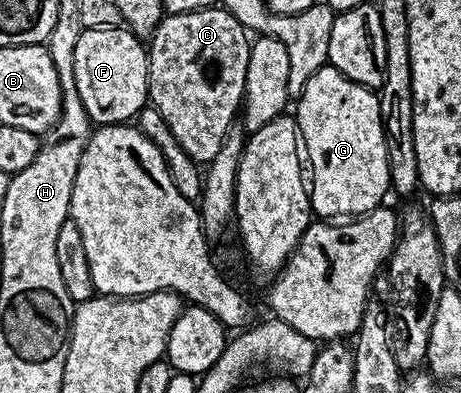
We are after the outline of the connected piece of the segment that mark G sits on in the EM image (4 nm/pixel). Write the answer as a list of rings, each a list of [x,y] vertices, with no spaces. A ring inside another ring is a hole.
[[[326,64],[310,75],[295,105],[296,128],[310,166],[311,212],[320,219],[348,219],[377,208],[390,189],[379,96]]]

